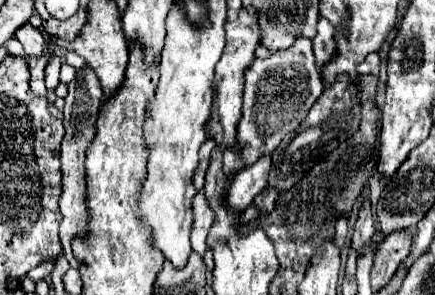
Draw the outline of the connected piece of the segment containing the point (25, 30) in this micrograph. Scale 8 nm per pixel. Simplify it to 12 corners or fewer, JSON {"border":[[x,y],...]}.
{"border":[[30,22],[20,26],[16,38],[28,58],[44,56],[42,30]]}

